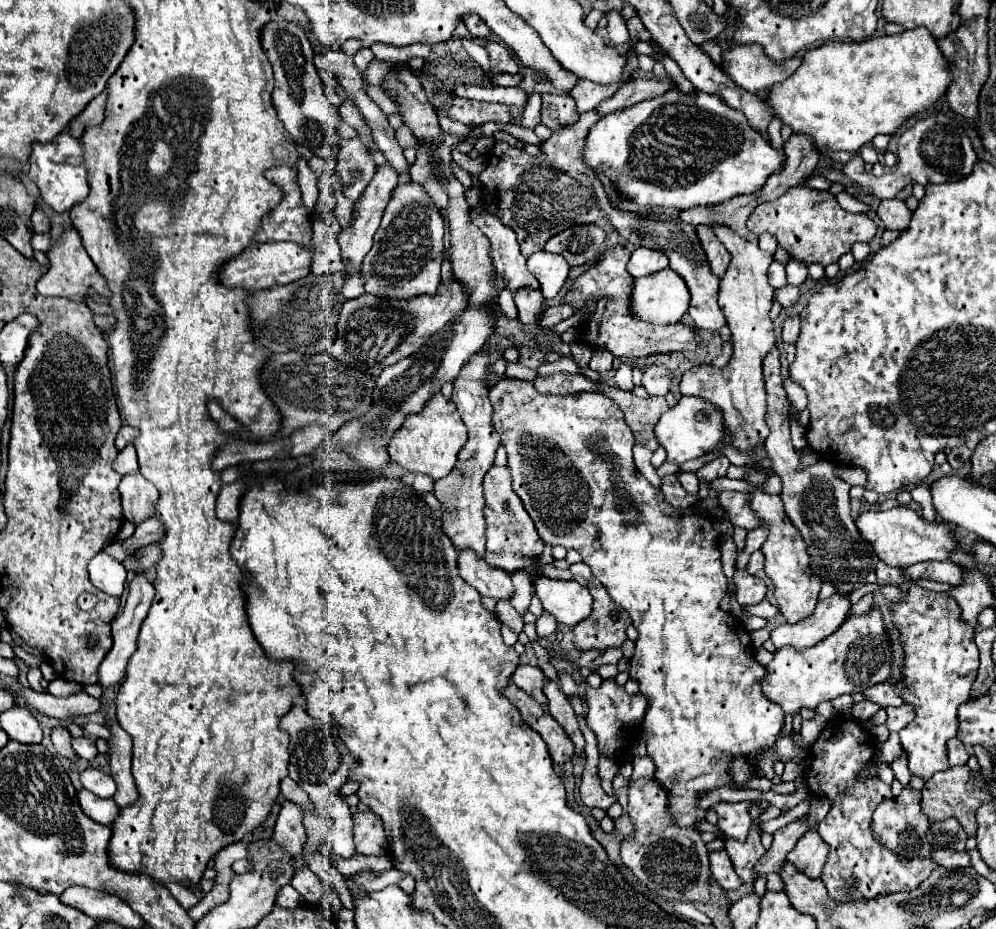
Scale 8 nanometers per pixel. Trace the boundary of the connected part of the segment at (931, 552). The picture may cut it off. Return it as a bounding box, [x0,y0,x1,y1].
[855,507,959,567]

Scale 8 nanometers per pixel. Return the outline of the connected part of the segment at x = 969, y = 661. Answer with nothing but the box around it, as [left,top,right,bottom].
[893,585,979,781]

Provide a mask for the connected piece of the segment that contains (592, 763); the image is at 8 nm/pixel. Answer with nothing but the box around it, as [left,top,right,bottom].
[571,695,617,809]

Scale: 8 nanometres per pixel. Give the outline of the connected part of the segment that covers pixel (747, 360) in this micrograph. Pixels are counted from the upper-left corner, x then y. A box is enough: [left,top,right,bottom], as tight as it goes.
[679,225,775,453]

